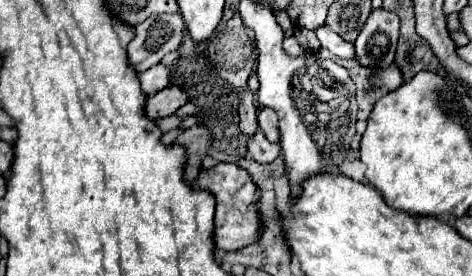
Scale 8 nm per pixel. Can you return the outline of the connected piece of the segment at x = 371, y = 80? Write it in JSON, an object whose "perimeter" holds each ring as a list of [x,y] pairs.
{"perimeter":[[[319,48],[315,52],[319,58],[331,58],[343,68],[351,72],[351,80],[357,86],[357,104],[359,104],[359,120],[367,120],[375,102],[383,98],[385,94],[397,90],[403,84],[403,74],[397,64],[391,64],[387,68],[363,68],[357,60],[343,60],[327,52],[325,48]]]}

